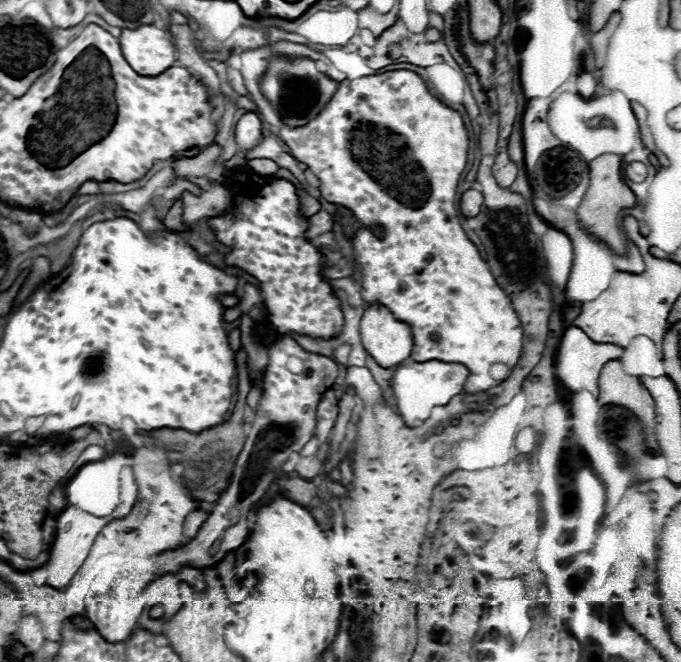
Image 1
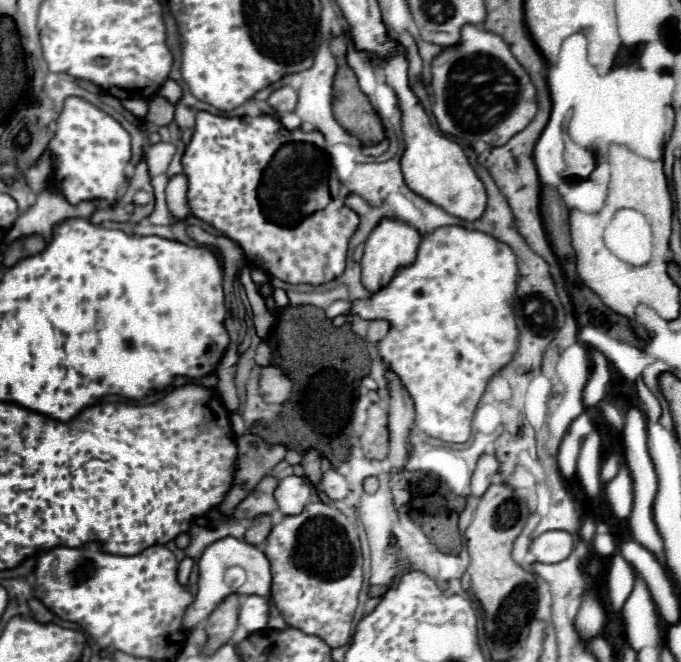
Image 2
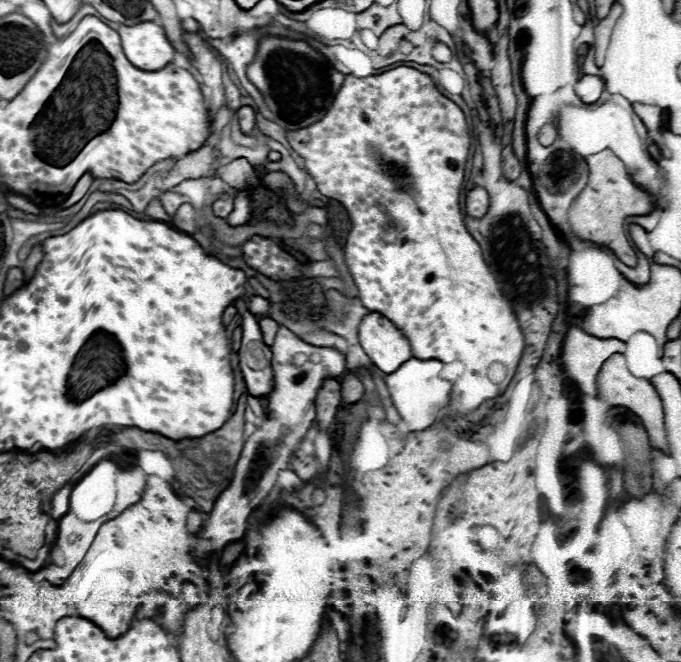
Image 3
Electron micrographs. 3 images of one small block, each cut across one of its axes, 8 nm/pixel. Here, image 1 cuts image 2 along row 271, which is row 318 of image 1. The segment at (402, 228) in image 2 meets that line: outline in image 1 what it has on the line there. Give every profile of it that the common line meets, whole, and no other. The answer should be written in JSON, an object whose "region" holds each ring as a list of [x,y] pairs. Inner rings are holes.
{"region":[[[370,304],[364,310],[362,324],[360,324],[360,334],[362,334],[362,344],[368,350],[368,354],[384,368],[398,366],[412,352],[412,330],[410,330],[410,326],[402,320],[396,320],[394,314],[386,306]]]}

